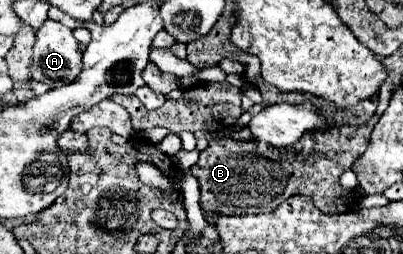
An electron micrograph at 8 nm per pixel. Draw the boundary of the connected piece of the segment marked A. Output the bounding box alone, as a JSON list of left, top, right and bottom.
[33,18,81,88]

